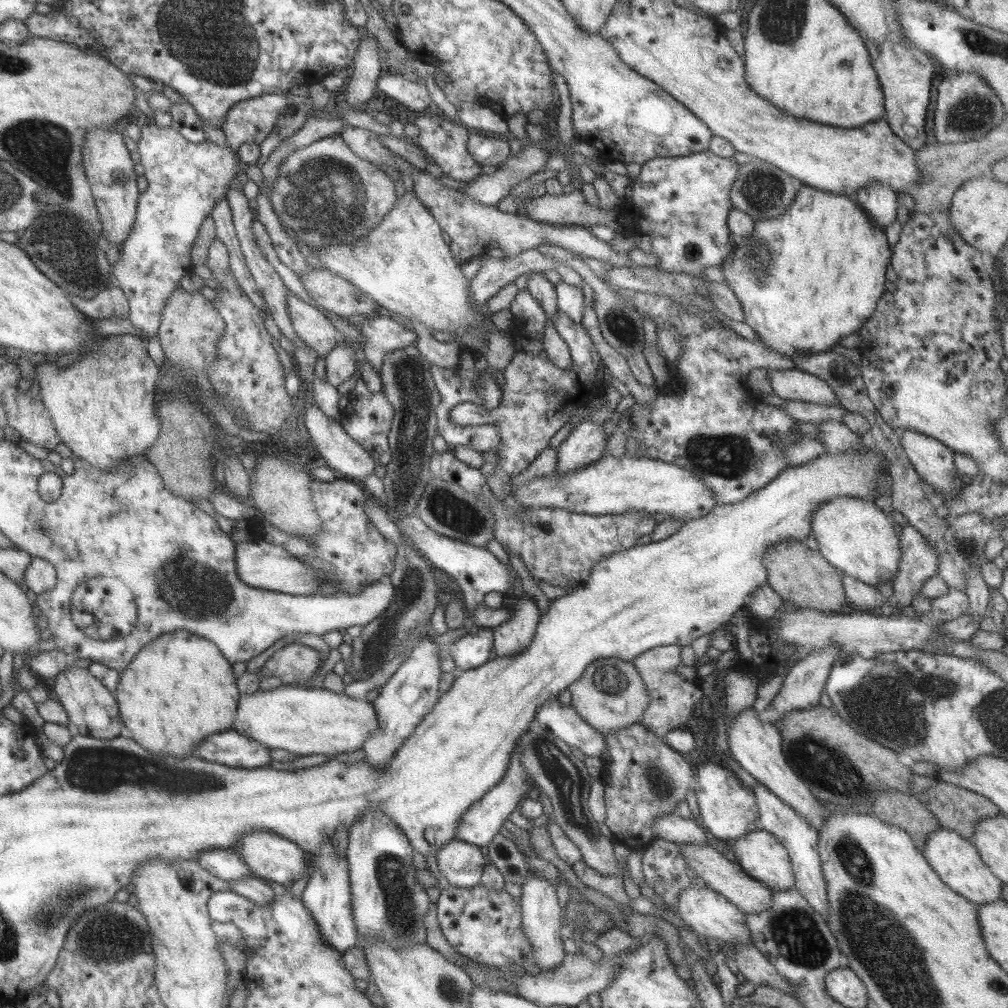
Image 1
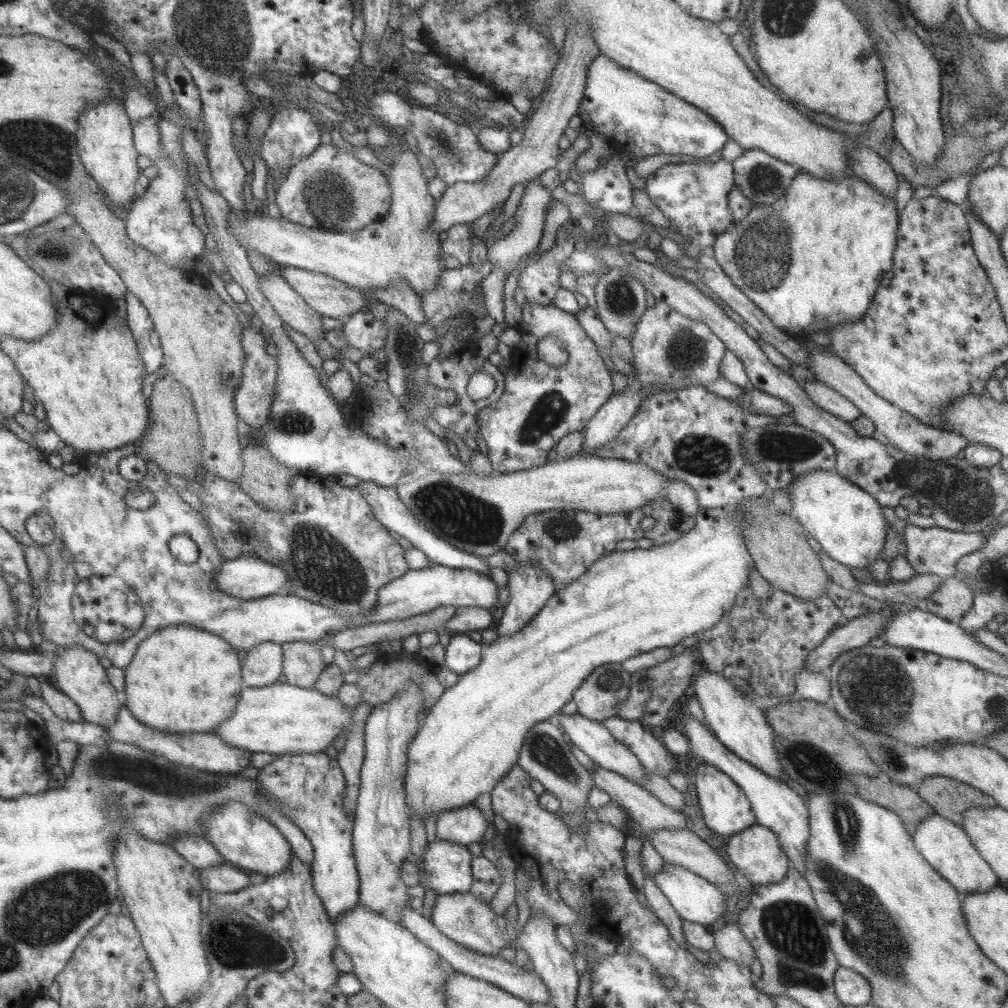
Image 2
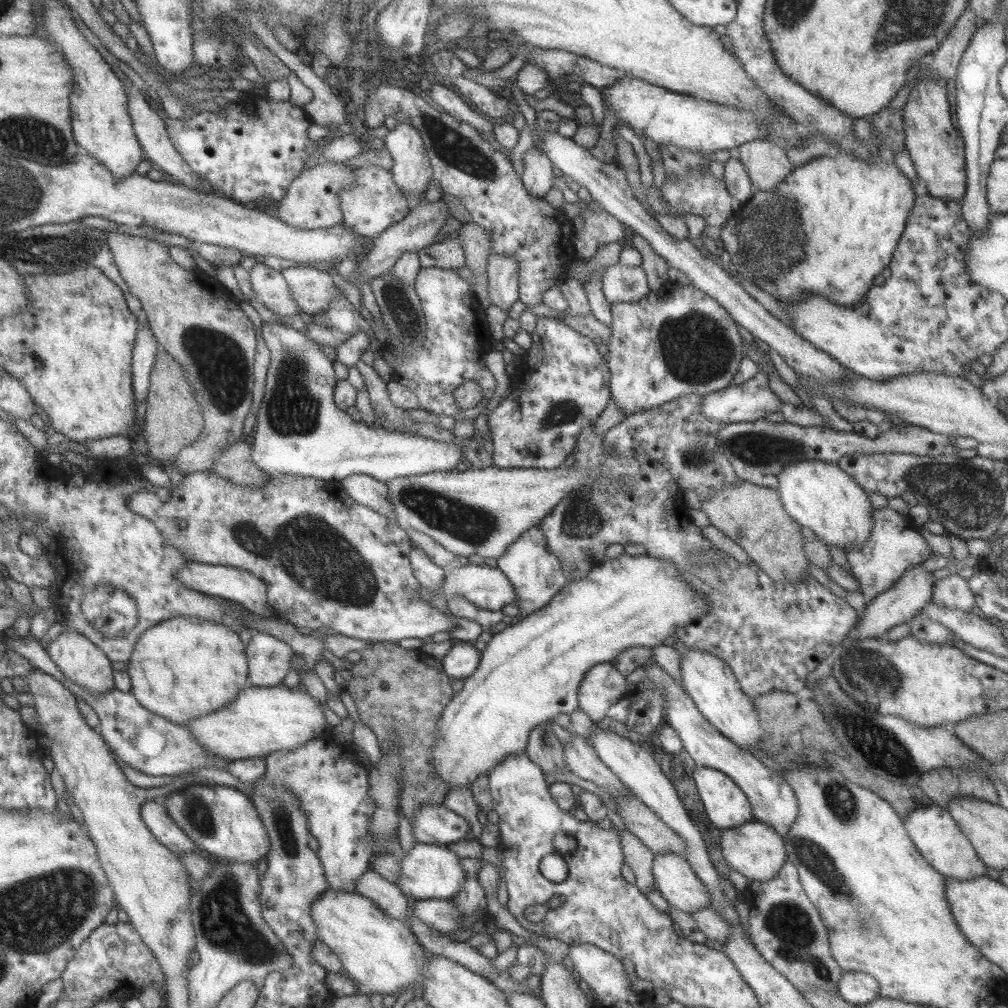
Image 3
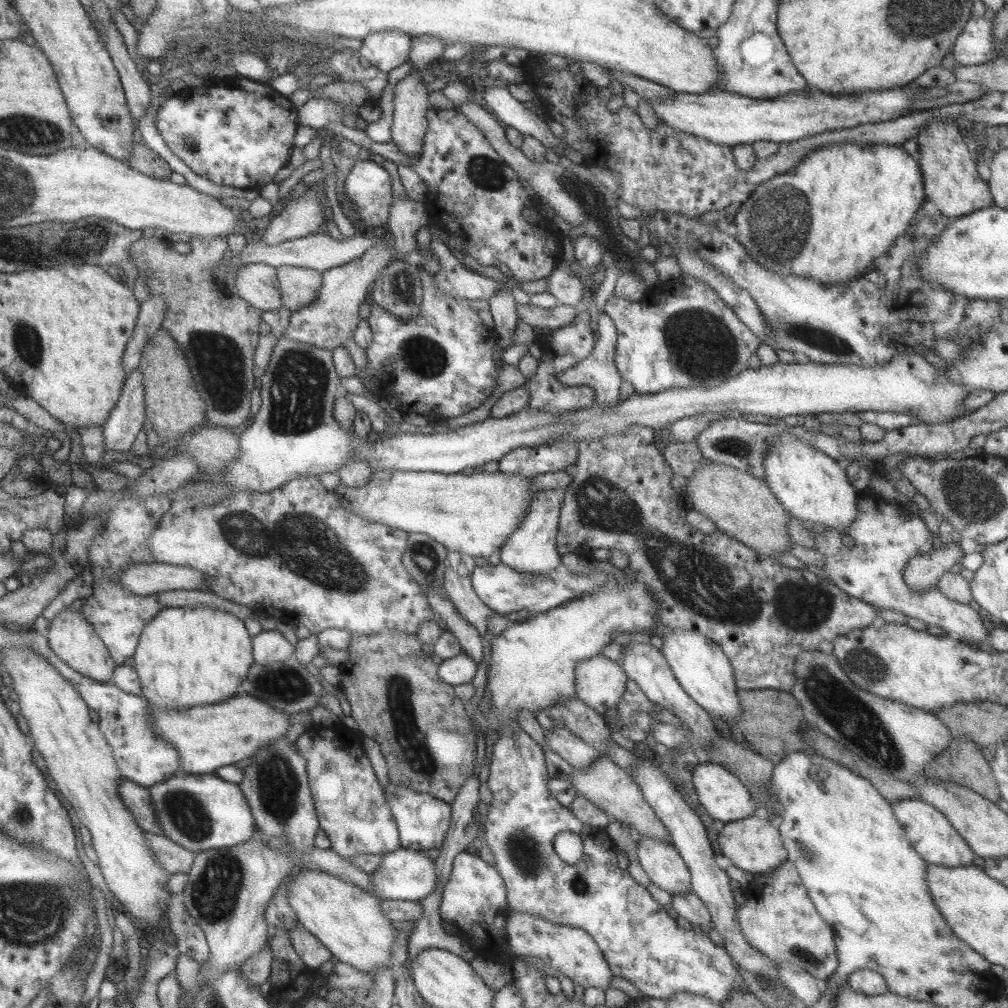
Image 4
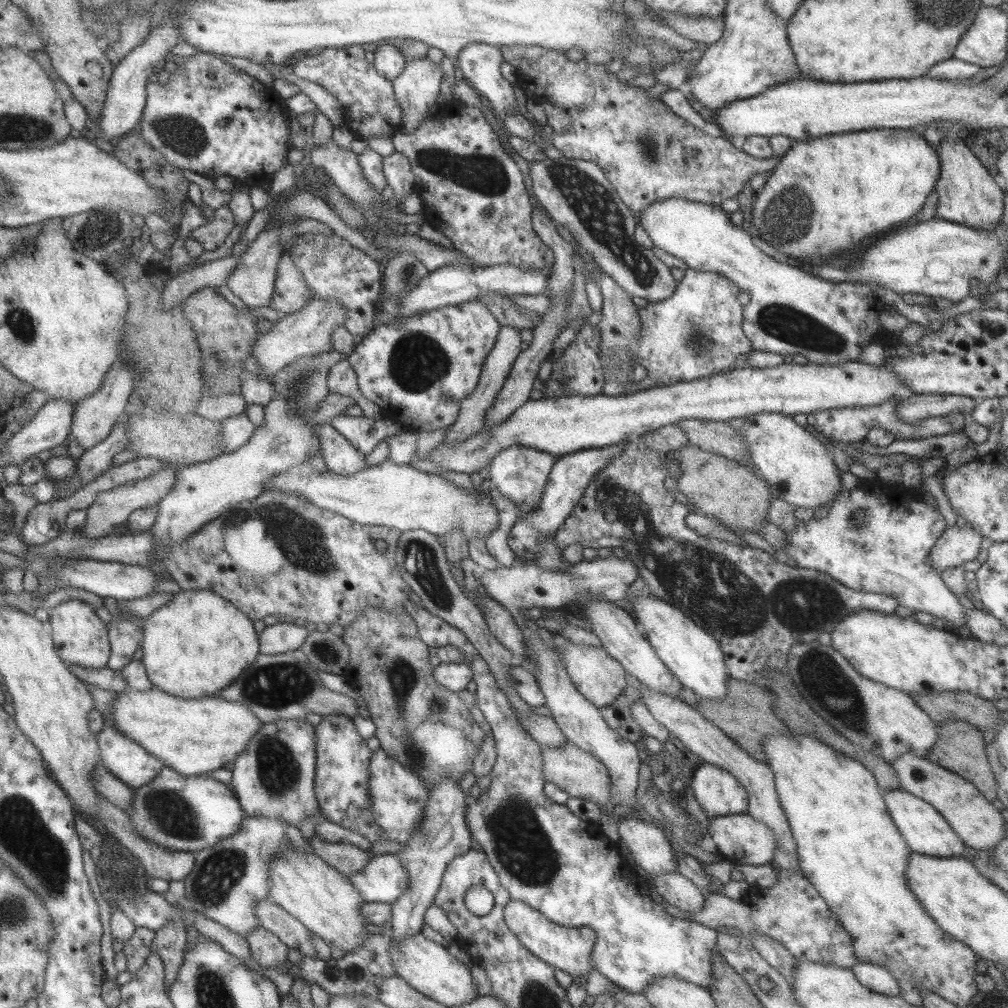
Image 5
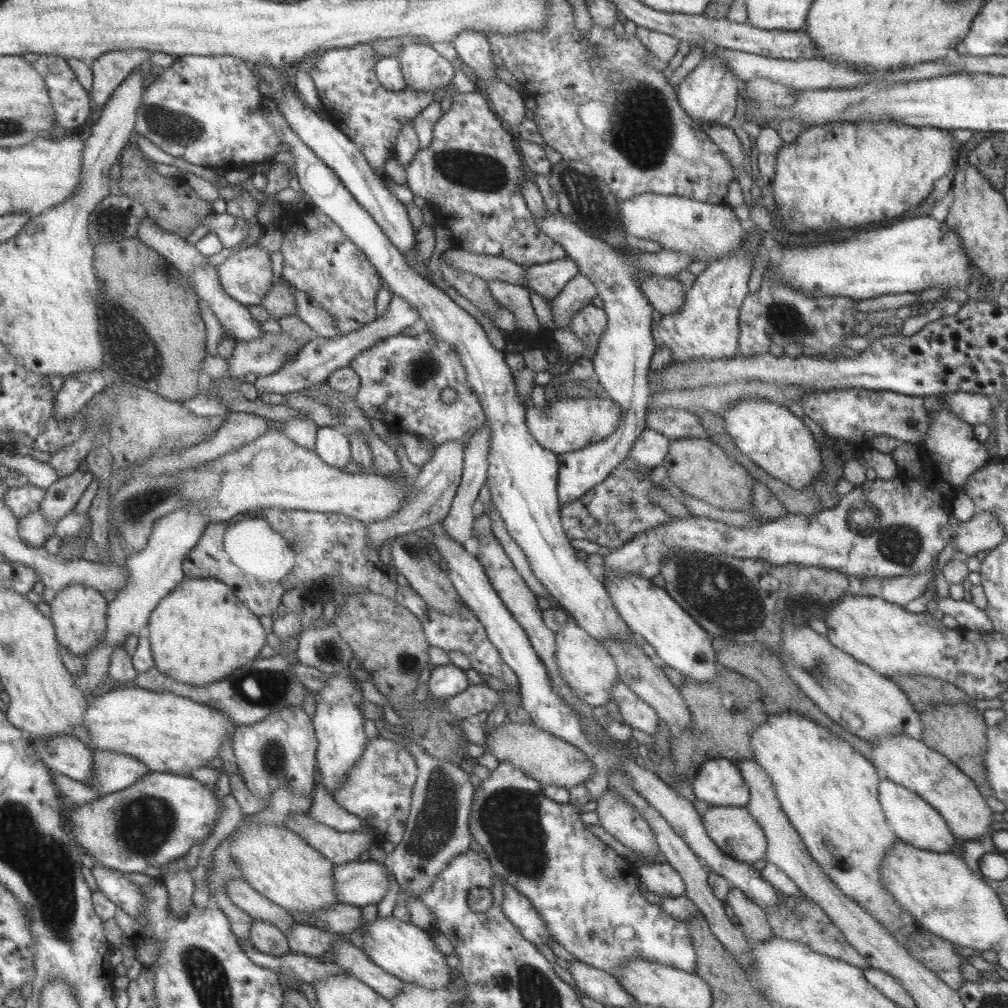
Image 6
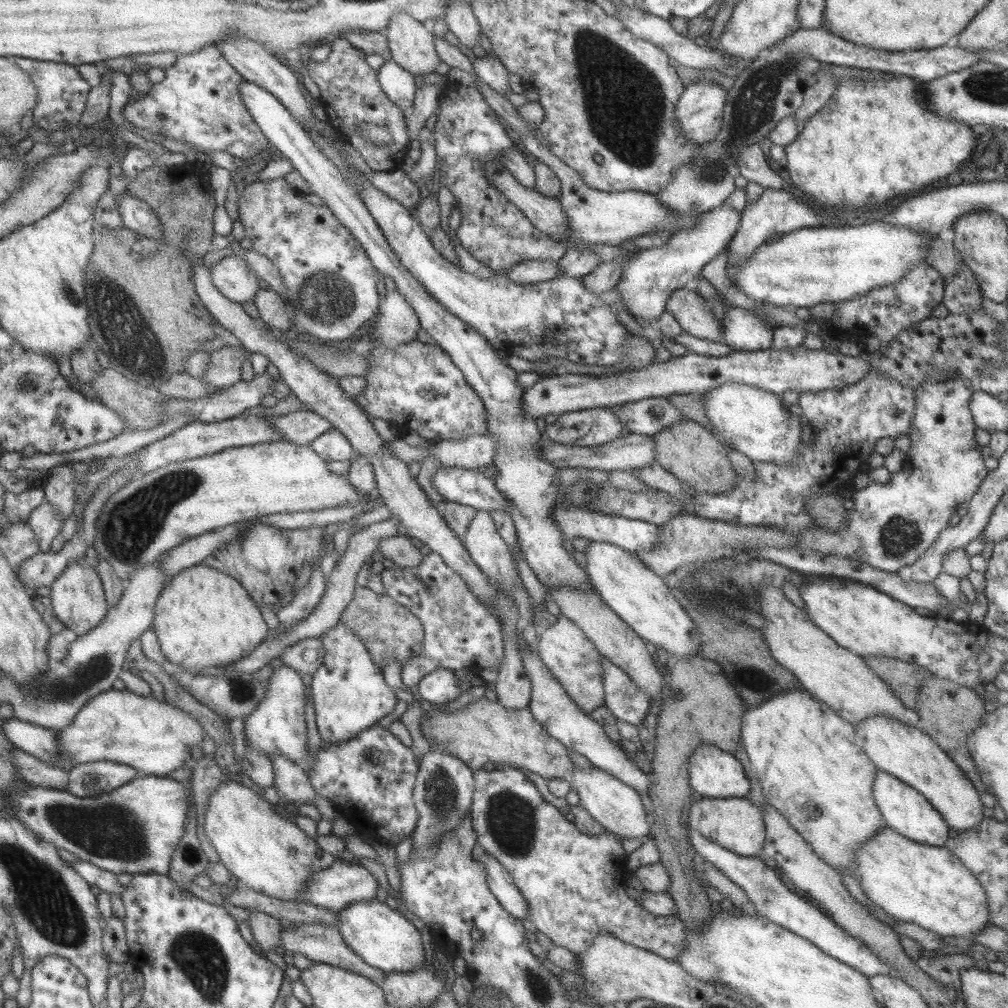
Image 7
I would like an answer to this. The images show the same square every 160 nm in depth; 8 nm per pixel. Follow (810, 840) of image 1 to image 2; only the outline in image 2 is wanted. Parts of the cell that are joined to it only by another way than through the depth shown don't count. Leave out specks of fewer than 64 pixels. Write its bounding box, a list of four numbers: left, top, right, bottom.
[682,715,809,875]

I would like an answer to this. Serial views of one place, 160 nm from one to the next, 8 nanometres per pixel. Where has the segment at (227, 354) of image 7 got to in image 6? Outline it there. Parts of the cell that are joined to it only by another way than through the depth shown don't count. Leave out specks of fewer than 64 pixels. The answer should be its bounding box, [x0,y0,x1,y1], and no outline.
[226,330,301,379]

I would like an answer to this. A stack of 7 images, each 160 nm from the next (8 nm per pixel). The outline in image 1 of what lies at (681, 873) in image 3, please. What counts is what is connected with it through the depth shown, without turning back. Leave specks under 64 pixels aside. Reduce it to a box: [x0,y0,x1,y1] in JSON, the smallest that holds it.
[675,886,750,948]

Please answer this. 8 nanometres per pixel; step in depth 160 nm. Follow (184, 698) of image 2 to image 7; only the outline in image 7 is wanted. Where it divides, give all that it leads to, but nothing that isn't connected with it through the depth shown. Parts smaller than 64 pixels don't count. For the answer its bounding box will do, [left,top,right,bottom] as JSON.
[151,564,270,672]

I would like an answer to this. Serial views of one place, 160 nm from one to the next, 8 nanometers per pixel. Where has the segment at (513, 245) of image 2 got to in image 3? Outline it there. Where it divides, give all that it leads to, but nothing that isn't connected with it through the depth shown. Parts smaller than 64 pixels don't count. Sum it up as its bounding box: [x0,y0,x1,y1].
[486,148,553,313]

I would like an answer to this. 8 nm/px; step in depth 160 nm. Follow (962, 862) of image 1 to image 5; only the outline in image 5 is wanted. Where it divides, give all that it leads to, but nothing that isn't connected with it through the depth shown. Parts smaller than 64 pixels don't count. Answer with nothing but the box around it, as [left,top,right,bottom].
[882,789,965,858]

